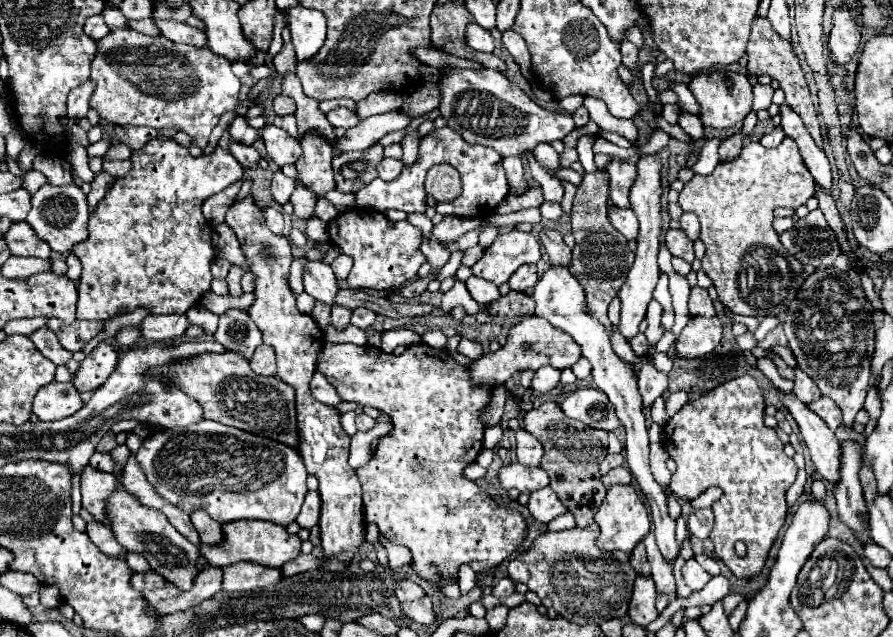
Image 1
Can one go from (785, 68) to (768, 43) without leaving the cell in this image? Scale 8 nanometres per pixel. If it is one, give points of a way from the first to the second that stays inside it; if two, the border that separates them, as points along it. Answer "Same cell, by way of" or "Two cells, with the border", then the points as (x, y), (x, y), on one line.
Same cell, by way of (782, 68)

